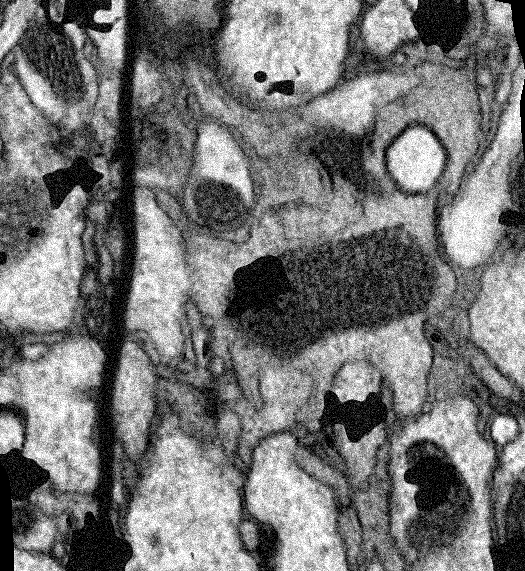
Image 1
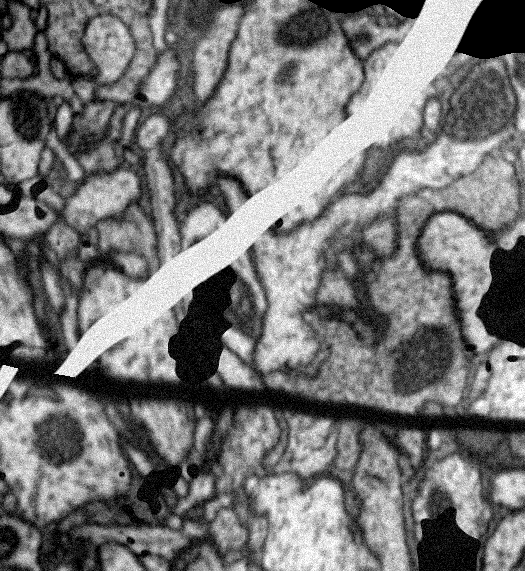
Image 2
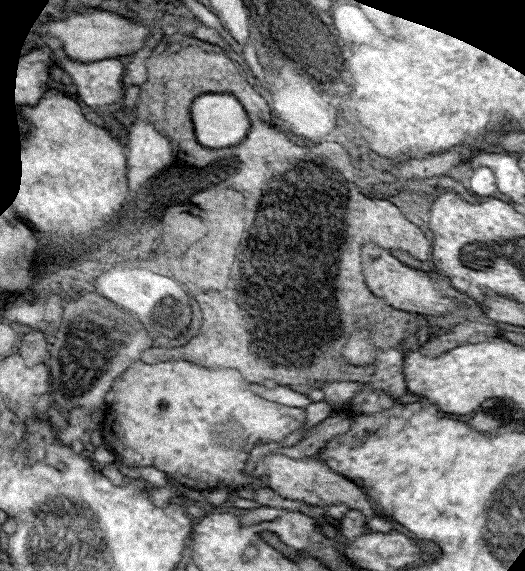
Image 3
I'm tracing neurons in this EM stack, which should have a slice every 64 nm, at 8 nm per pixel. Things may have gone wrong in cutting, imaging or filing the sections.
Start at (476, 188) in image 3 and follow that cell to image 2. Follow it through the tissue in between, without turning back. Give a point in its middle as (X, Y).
(519, 489)

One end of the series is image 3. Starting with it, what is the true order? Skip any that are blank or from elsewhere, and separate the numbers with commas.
3, 1, 2

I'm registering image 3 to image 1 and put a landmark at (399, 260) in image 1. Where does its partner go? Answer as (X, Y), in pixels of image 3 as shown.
(298, 181)

